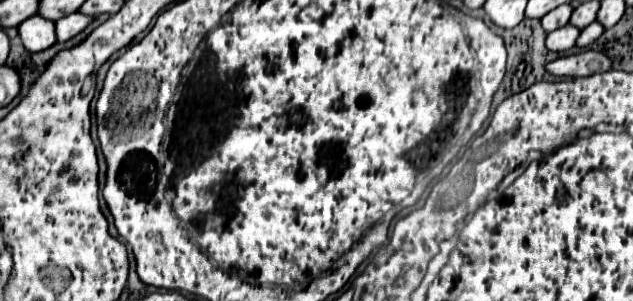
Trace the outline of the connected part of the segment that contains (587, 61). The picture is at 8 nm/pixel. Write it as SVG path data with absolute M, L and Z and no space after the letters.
M584 50L578 54L570 54L570 56L562 56L550 64L546 64L548 72L556 74L556 76L592 76L592 74L600 74L600 72L608 72L612 68L612 60L602 54L602 52L594 52L594 50Z

